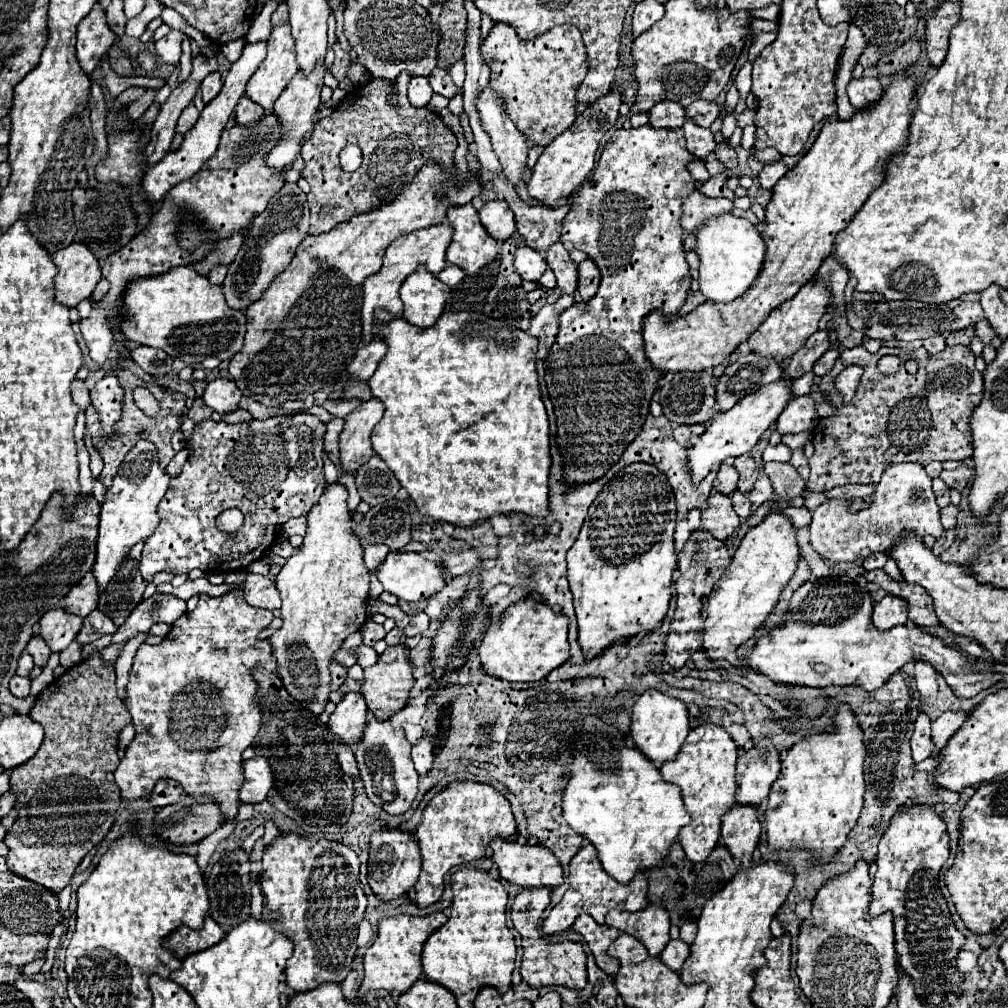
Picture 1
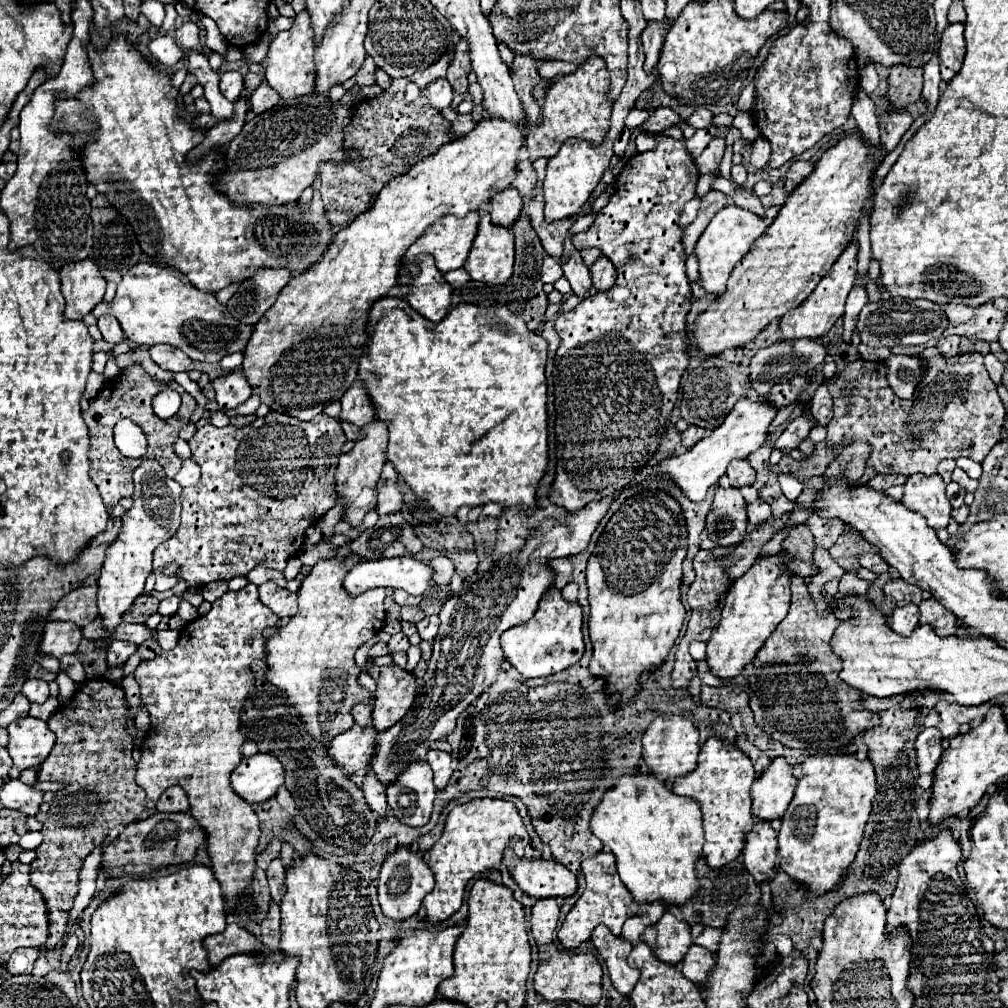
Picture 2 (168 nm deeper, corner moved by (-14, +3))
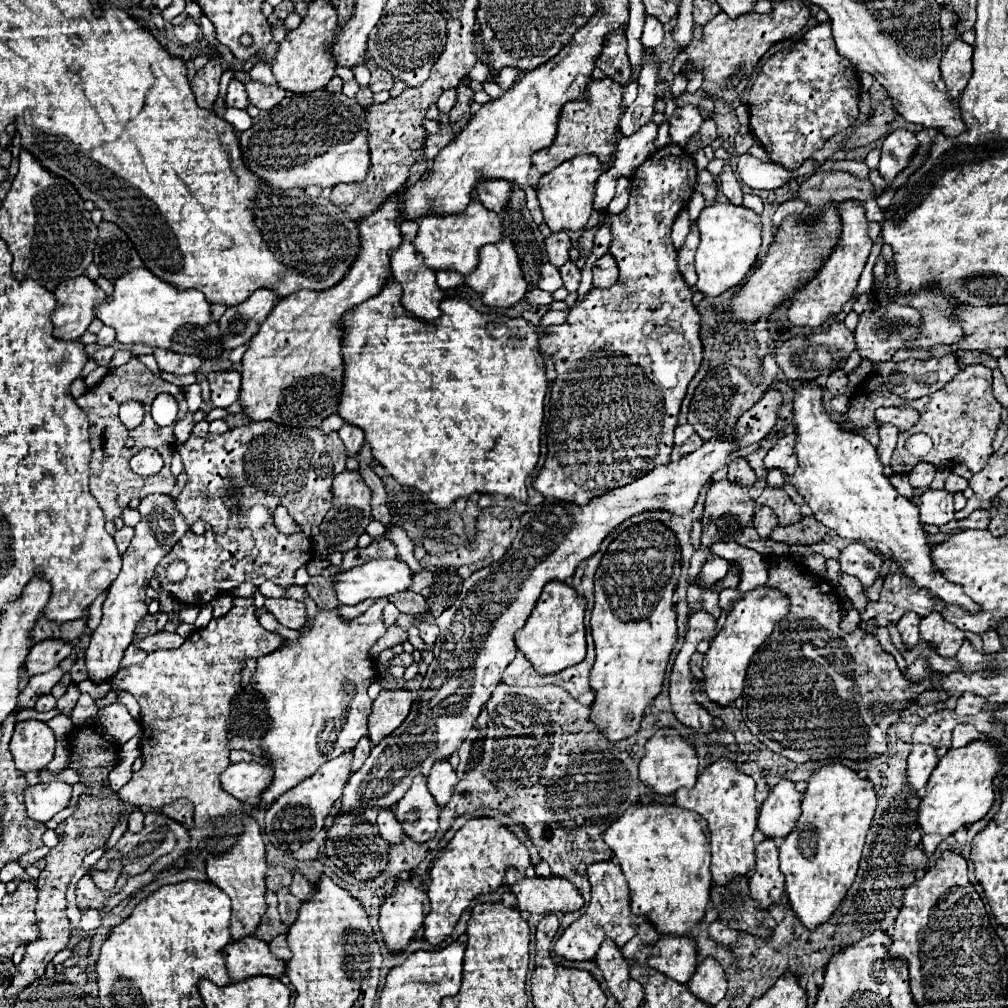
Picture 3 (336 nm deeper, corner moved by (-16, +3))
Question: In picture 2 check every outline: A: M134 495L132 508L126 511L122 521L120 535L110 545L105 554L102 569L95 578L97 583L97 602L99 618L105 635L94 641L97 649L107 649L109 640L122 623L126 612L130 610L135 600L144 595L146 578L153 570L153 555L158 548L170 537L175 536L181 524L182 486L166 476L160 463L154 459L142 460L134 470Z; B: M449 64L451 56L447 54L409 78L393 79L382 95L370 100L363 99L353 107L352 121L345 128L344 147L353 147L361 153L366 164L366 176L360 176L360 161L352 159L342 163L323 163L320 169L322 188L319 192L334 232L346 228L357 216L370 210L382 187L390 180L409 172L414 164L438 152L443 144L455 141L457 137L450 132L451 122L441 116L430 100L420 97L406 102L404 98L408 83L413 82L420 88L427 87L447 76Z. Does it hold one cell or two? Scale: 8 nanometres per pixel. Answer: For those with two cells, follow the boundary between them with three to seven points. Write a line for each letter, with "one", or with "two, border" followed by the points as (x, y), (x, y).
A: one
B: one

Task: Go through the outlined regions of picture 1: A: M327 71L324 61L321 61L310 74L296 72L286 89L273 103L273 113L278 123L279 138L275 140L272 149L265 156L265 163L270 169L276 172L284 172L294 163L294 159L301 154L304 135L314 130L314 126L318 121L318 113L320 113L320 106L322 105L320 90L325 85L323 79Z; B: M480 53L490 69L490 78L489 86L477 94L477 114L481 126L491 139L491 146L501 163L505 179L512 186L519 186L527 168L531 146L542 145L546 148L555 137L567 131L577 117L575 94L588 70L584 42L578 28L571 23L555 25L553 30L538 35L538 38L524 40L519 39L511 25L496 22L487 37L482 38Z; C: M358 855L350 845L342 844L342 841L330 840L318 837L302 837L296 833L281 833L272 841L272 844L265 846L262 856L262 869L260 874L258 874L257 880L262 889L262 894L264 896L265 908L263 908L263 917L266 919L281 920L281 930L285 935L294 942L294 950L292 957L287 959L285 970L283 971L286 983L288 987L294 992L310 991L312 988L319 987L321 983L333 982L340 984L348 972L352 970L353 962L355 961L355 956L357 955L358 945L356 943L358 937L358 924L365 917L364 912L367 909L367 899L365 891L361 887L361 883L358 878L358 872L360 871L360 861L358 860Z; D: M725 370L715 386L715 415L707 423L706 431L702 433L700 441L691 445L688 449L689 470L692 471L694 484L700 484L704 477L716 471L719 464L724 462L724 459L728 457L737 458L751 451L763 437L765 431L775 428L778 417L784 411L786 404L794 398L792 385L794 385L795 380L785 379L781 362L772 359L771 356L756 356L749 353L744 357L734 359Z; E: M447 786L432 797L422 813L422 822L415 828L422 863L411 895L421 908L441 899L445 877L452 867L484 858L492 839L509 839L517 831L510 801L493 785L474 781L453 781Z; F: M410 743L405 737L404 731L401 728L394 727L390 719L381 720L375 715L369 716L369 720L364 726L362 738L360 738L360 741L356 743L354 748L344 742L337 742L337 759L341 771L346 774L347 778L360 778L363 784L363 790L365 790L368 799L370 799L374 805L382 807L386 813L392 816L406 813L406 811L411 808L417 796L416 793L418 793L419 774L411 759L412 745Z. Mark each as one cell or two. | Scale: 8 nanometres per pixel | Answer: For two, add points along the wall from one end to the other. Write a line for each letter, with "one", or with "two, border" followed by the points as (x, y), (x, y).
A: one
B: two, border (488, 86), (502, 99), (507, 115), (527, 139), (530, 146)
C: one
D: two, border (782, 376), (775, 381), (761, 384), (756, 390), (742, 396), (729, 409), (716, 411)
E: one
F: two, border (353, 748), (352, 752), (359, 777)

